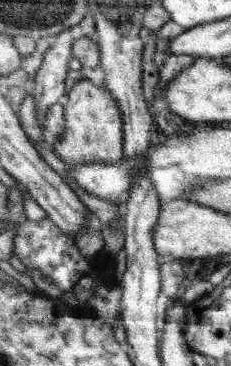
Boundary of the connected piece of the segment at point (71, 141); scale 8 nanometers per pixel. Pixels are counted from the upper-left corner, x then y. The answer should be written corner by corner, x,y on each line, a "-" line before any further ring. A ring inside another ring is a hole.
81,78
63,103
66,105
66,128
63,138
59,138
52,147
55,155
69,165
85,163
118,163
125,156
125,137
122,110
113,93
105,87
94,85
88,78

